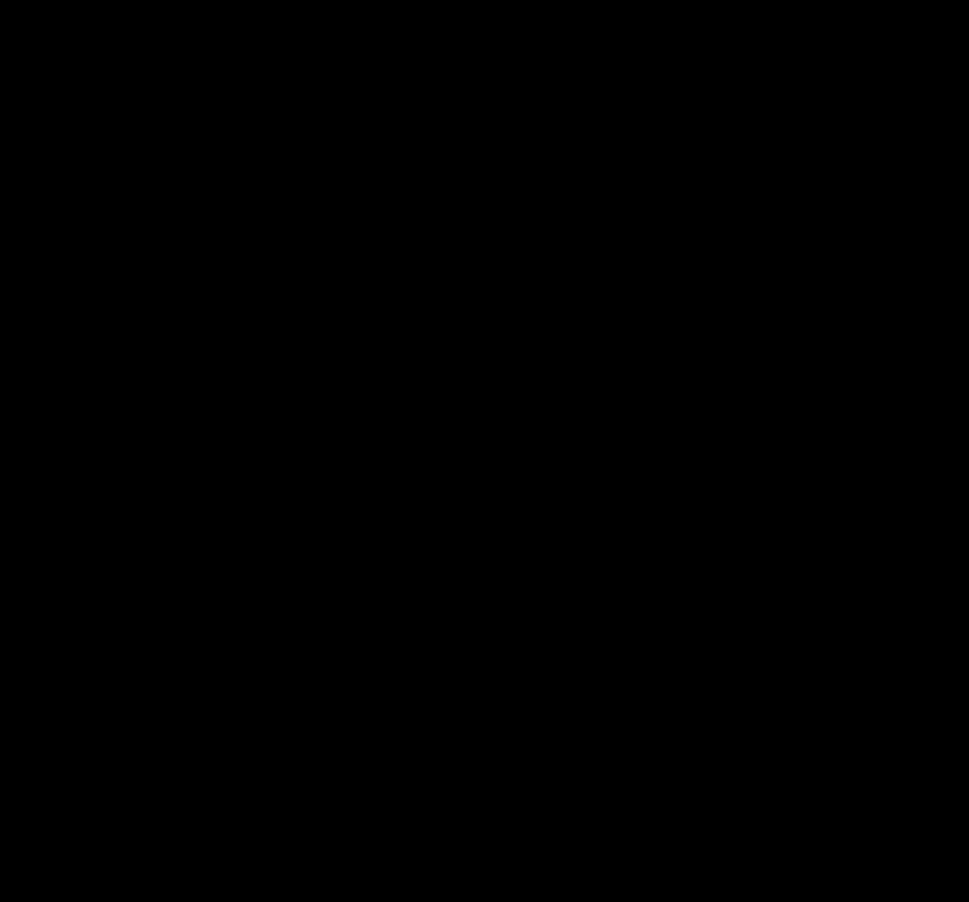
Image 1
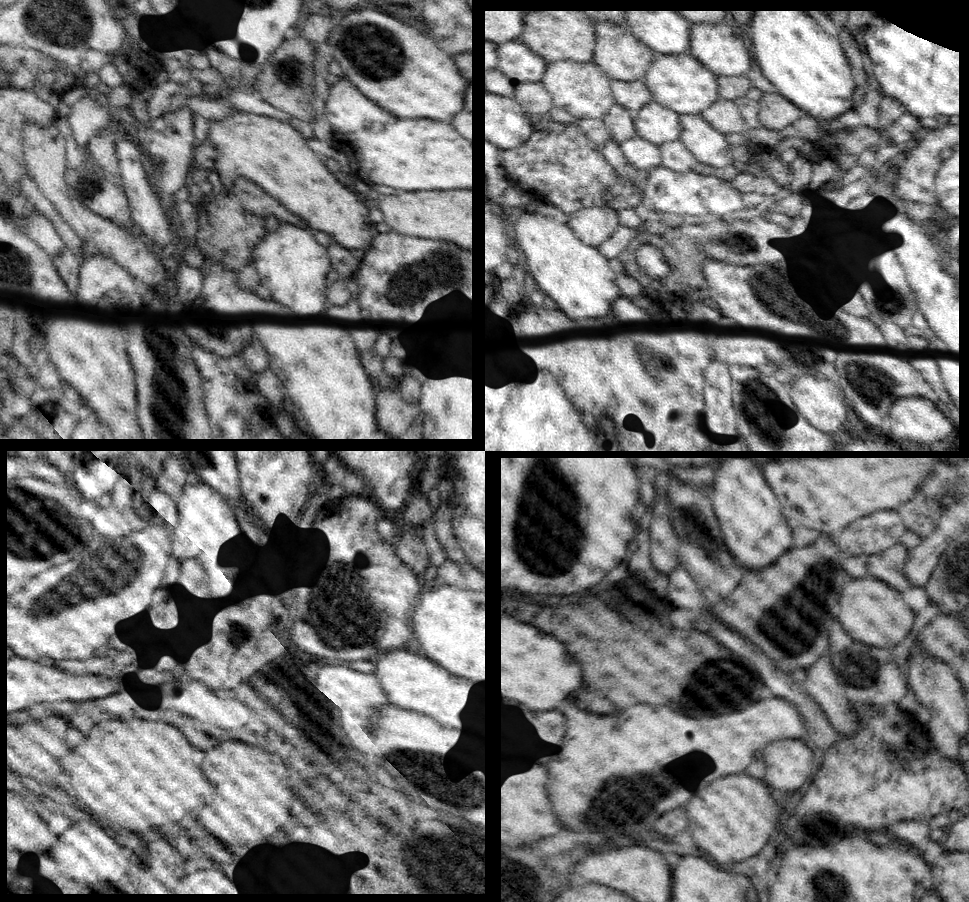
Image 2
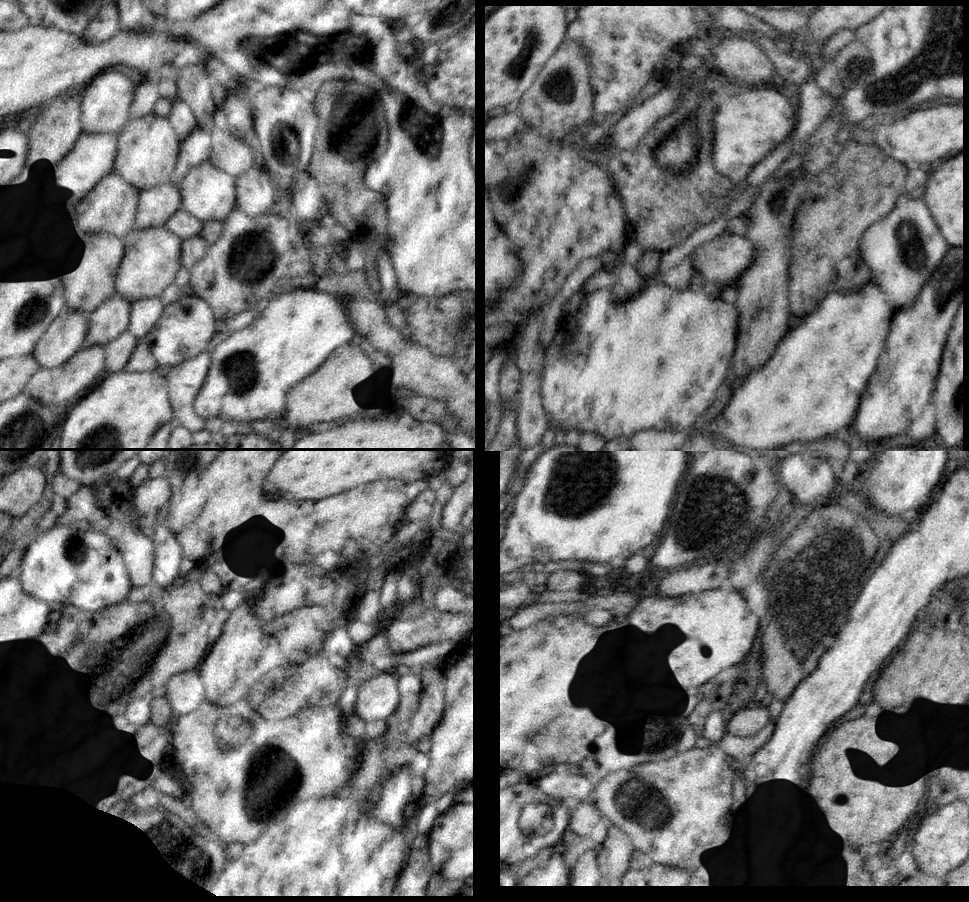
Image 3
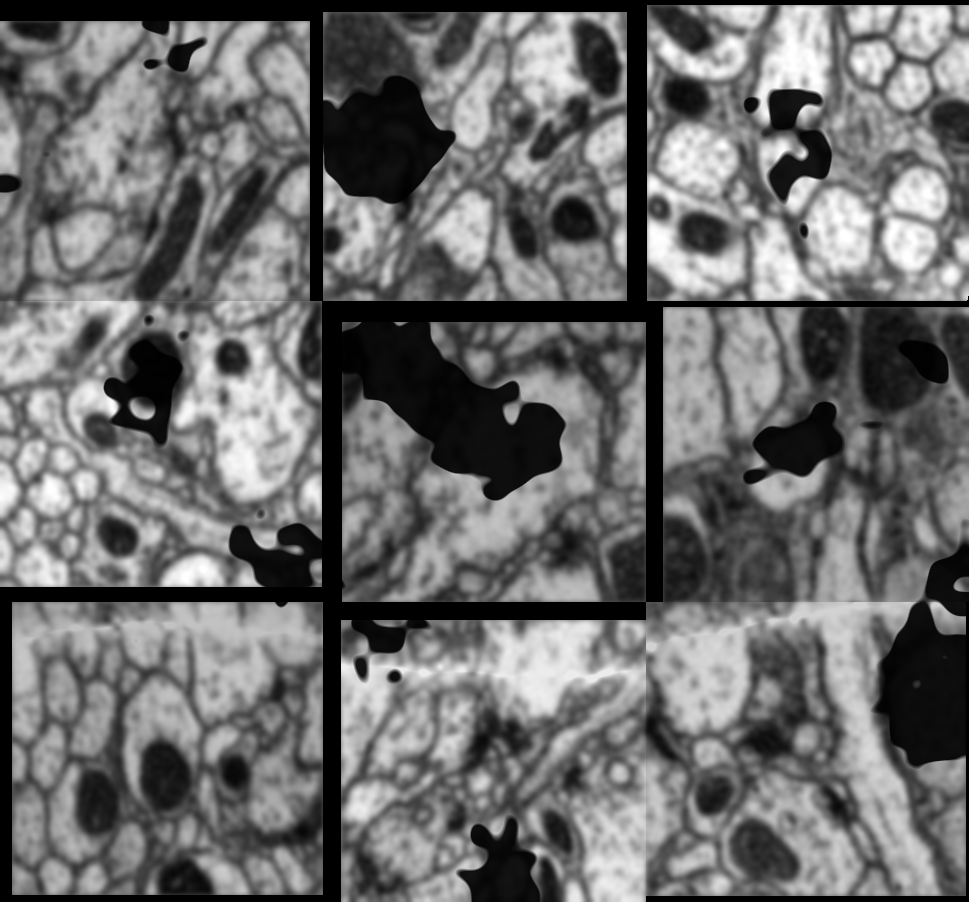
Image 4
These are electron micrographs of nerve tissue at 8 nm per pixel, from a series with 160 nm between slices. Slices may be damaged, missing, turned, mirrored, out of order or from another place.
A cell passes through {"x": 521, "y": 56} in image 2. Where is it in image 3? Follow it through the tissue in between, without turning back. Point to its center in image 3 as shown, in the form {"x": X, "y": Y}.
{"x": 107, "y": 321}

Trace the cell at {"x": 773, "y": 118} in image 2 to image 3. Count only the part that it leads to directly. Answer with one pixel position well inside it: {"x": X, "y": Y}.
{"x": 193, "y": 84}

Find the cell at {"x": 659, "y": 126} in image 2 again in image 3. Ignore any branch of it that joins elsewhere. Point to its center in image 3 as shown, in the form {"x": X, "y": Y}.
{"x": 208, "y": 191}

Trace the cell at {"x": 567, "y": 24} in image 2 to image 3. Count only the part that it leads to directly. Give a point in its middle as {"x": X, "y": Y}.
{"x": 89, "y": 273}

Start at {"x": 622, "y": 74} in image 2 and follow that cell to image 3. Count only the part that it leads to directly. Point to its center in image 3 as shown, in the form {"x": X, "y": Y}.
{"x": 111, "y": 209}

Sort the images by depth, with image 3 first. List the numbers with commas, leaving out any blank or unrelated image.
3, 4, 2

